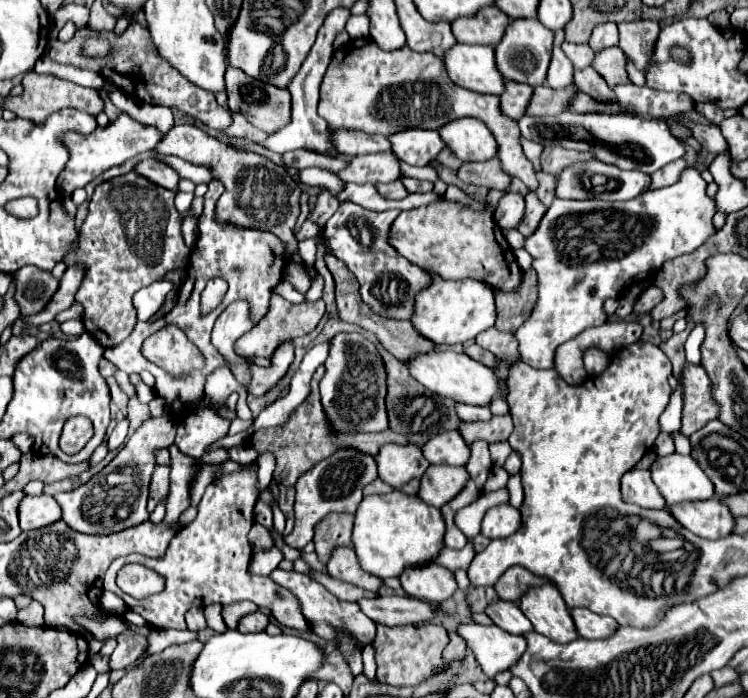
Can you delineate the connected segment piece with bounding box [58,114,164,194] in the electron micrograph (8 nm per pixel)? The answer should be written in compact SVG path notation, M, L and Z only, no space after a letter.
M122 114L118 120L114 120L108 128L98 128L94 130L90 136L78 136L78 134L68 134L66 136L66 144L70 148L70 160L66 164L66 168L62 170L60 178L58 178L58 188L62 190L62 194L68 194L76 188L84 188L90 180L94 180L98 174L102 174L104 170L108 170L110 166L122 164L124 160L142 154L142 152L150 152L158 146L158 142L164 138L164 134L156 128L156 126L148 126L142 124L134 118L130 118L128 114Z

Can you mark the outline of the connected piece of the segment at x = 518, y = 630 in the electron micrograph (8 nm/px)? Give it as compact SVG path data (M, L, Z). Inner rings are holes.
M498 600L498 602L492 602L488 608L486 608L486 614L494 620L494 624L510 634L516 634L516 636L524 636L528 632L534 632L530 620L520 612L518 604L514 602L504 602L504 600Z

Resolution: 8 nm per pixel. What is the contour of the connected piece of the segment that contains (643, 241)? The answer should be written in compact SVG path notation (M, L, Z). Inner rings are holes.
M686 166L676 184L648 190L628 202L556 198L544 214L538 230L526 238L524 244L524 248L532 254L532 266L538 272L538 304L532 316L514 334L522 362L532 368L554 368L554 352L560 344L568 342L586 328L602 326L608 320L602 310L602 302L606 298L616 298L622 286L630 282L640 282L654 276L664 262L700 248L712 234L716 234L712 222L714 214L716 202L706 194L706 182L694 166ZM526 338L534 348L526 348Z

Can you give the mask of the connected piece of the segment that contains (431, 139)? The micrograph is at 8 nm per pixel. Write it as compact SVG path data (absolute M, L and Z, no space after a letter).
M406 130L390 136L392 150L412 166L426 166L446 146L434 130Z

